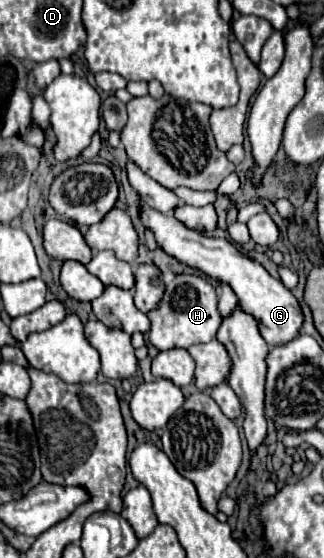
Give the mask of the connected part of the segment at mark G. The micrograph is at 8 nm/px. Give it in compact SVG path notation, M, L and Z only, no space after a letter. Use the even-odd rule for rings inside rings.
M142 210L142 224L146 228L154 230L156 242L170 256L174 256L176 260L180 260L182 264L186 264L190 268L198 268L204 274L230 284L230 288L238 296L242 308L258 320L260 334L270 346L284 346L300 334L304 316L302 316L302 308L300 308L298 300L294 298L294 294L280 280L272 278L262 264L258 264L256 260L252 260L250 256L240 252L232 242L228 242L224 238L210 238L196 230L190 230L182 222L178 222L174 216L166 218L158 210Z

